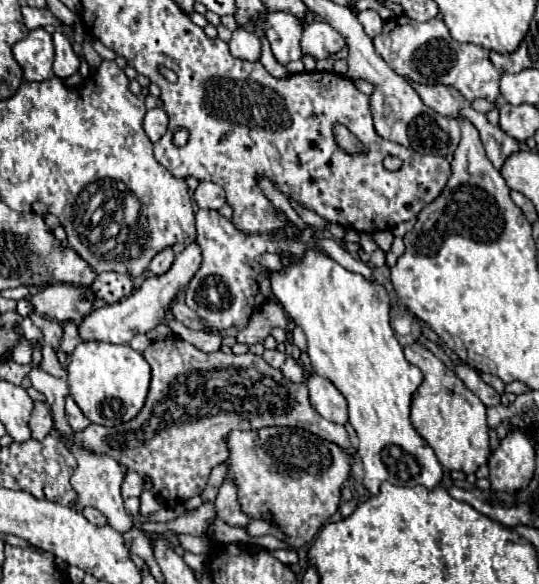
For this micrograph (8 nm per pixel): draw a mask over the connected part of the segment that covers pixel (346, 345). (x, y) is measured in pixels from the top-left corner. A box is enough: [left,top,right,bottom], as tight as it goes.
[269,247,443,495]

